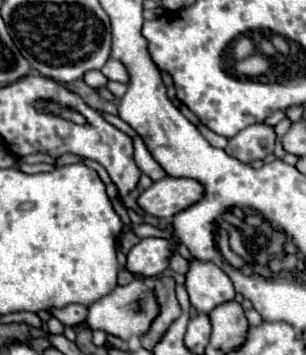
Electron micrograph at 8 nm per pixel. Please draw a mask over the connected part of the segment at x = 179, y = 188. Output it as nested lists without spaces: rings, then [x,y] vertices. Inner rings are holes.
[[[163,177],[155,181],[149,189],[145,189],[139,195],[139,205],[145,209],[145,213],[159,217],[159,219],[171,219],[179,211],[191,207],[203,197],[205,189],[199,181],[189,177]]]

